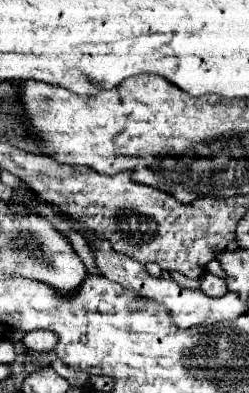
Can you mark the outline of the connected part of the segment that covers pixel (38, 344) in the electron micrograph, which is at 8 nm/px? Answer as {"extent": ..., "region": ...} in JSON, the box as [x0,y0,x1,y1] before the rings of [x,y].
{"extent":[23,330,59,352],"region":[[[33,330],[33,332],[27,332],[23,338],[23,344],[35,352],[49,352],[57,346],[57,342],[59,338],[49,330]]]}

